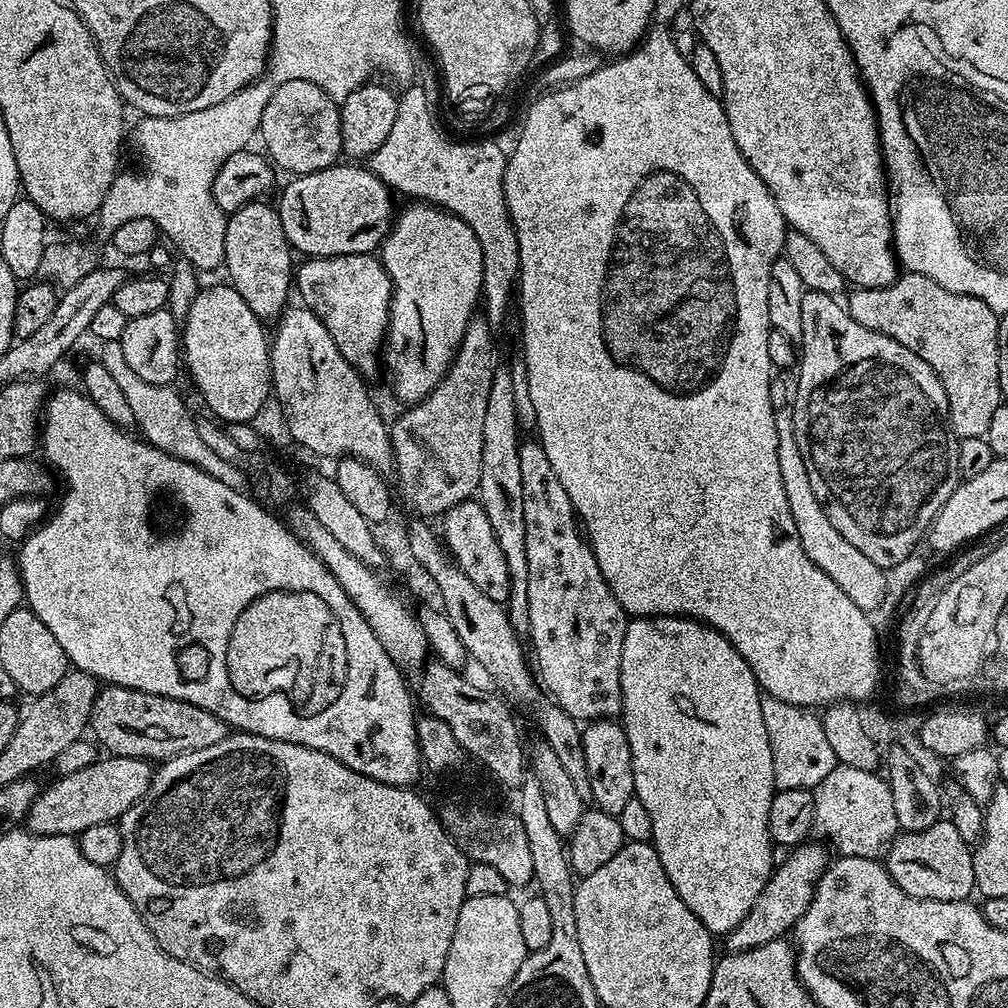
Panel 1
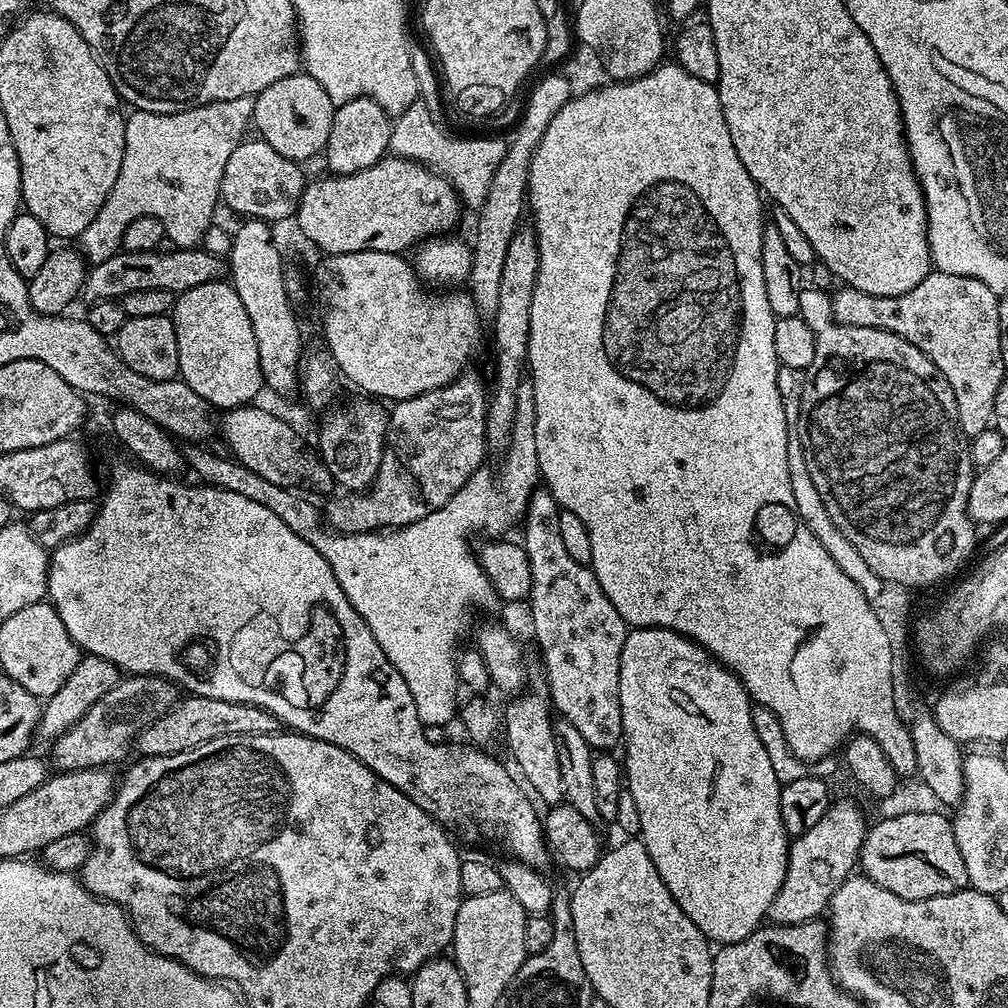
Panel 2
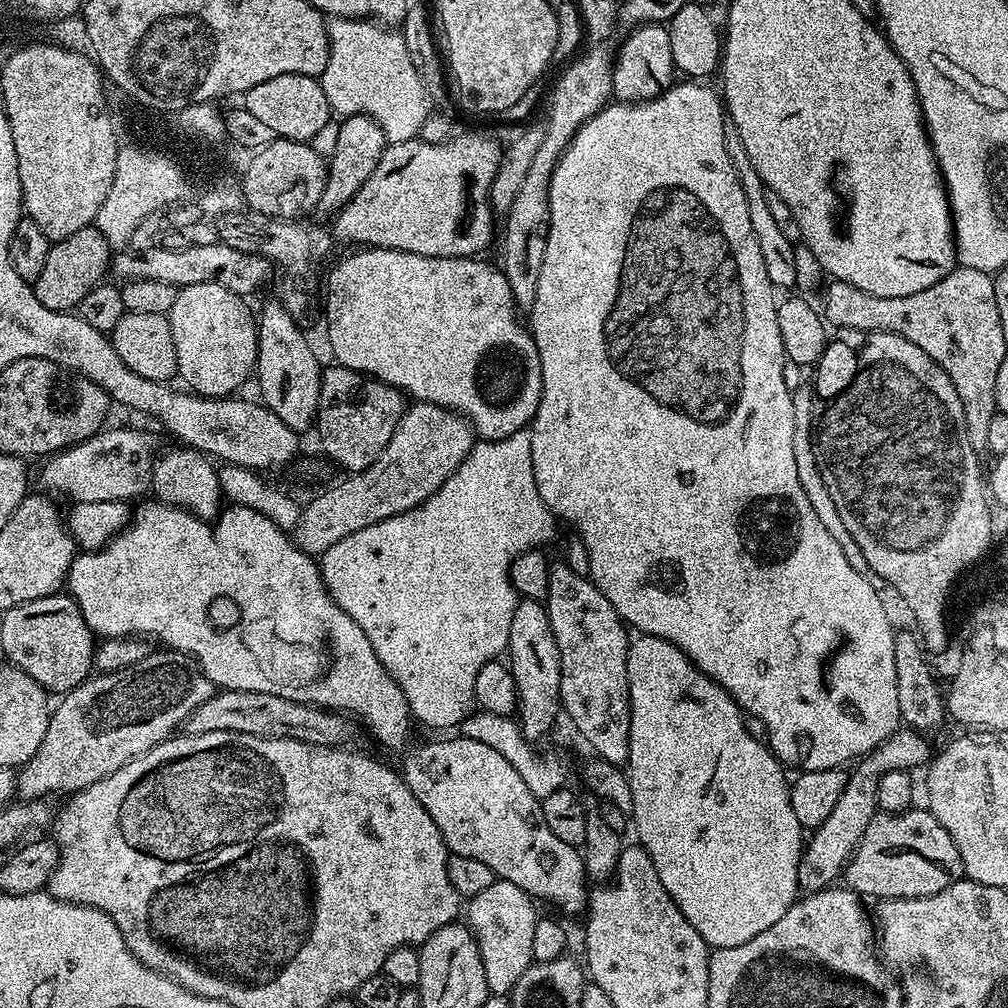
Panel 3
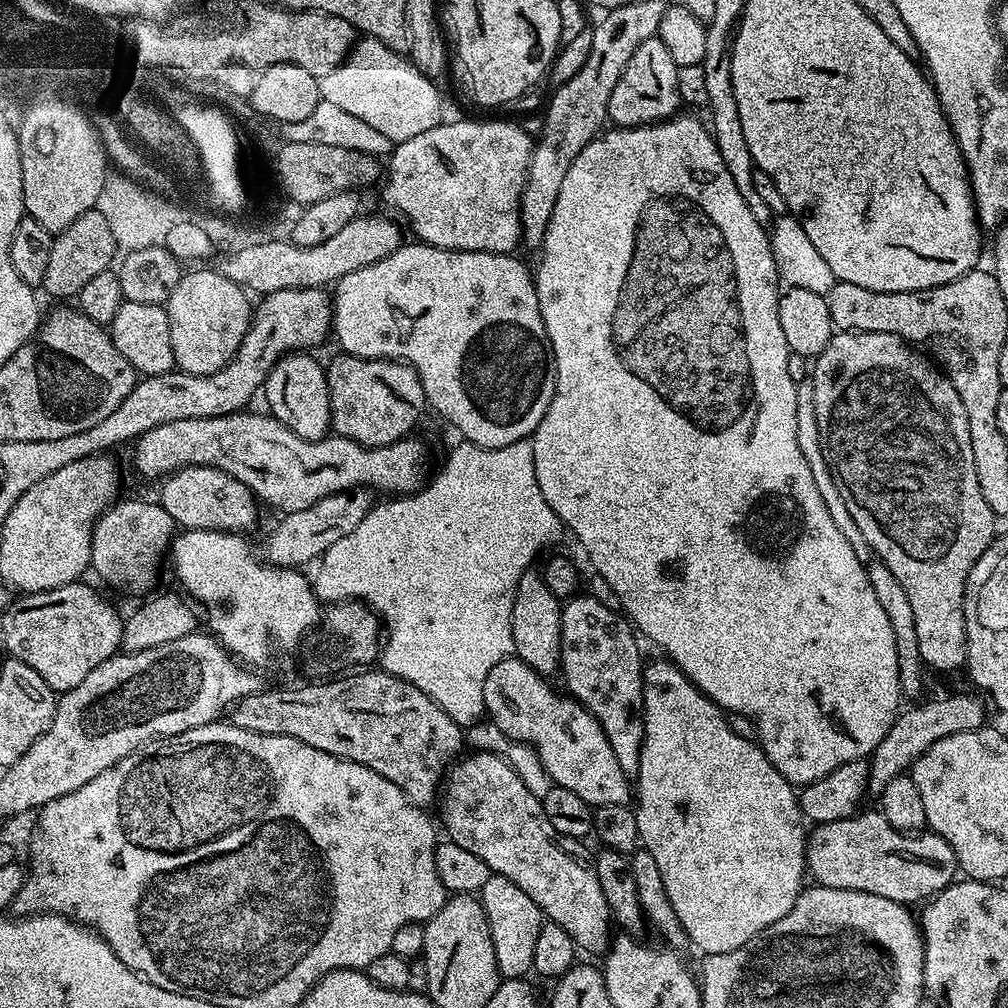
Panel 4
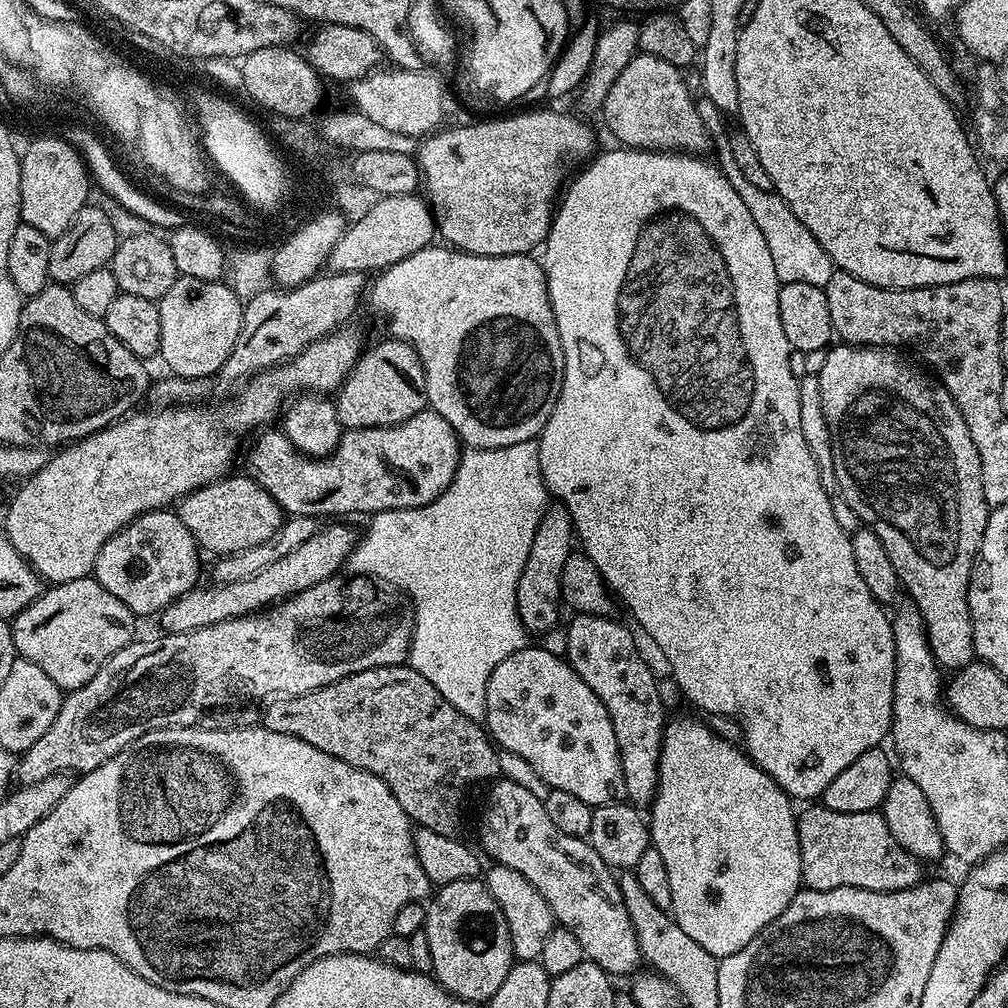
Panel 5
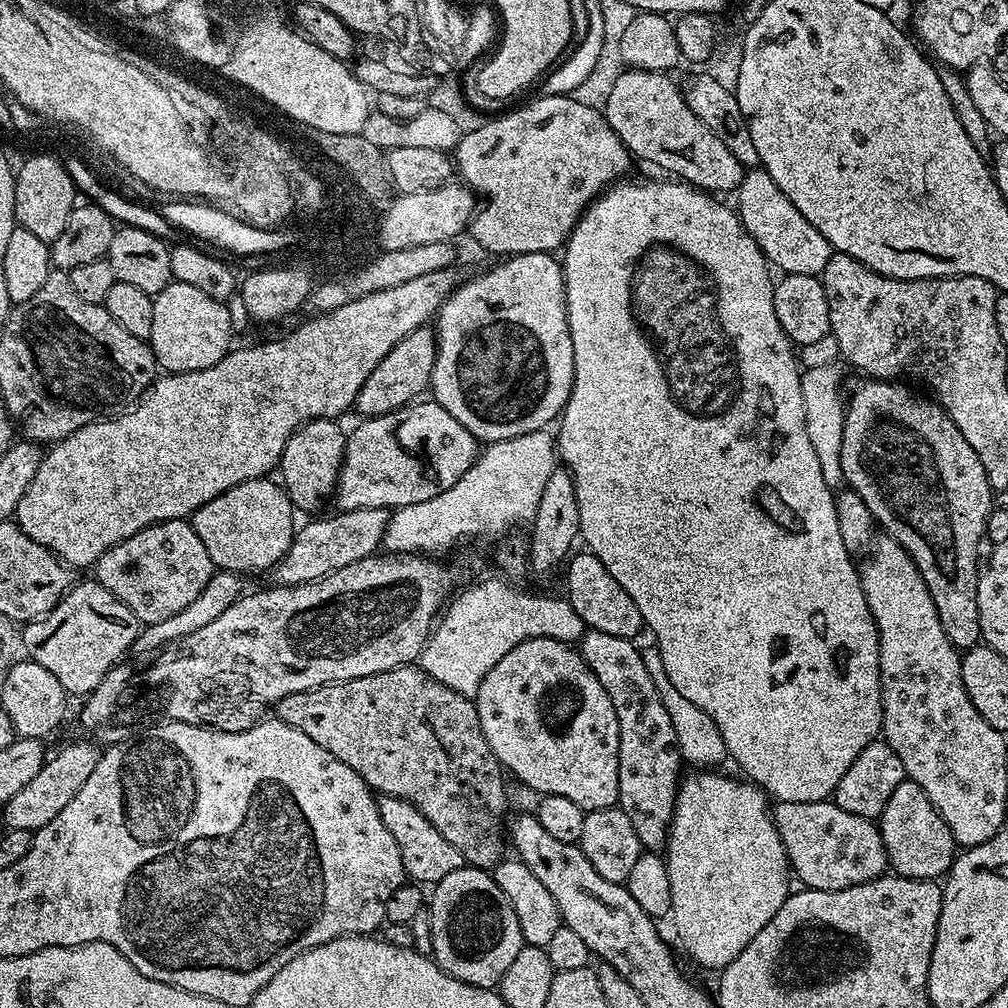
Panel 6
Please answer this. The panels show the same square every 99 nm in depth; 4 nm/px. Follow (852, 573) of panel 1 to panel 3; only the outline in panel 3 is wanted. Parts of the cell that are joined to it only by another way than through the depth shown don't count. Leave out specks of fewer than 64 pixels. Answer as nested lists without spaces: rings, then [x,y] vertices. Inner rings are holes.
[[[811,383],[795,385],[792,388],[792,401],[794,402],[794,462],[798,466],[798,482],[802,482],[802,490],[806,490],[806,498],[810,498],[810,506],[814,506],[814,514],[818,514],[822,526],[826,526],[826,531],[834,537],[834,542],[838,542],[838,546],[842,546],[842,554],[846,554],[846,562],[850,562],[850,566],[854,566],[854,570],[858,570],[858,574],[862,574],[862,578],[866,578],[866,582],[870,582],[870,586],[879,589],[882,584],[880,576],[874,574],[874,570],[870,570],[870,562],[866,562],[866,557],[862,554],[858,542],[854,542],[854,538],[850,538],[850,530],[846,530],[842,518],[838,518],[838,510],[834,507],[833,500],[830,499],[830,490],[826,490],[826,482],[822,482],[822,470],[818,470],[818,462],[814,458],[814,446],[812,445],[813,399],[814,388]]]

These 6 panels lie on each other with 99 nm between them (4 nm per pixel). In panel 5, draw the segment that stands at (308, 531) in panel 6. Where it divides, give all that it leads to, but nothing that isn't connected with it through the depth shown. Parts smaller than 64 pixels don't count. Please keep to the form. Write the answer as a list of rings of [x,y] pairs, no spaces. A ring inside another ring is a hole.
[[[328,522],[314,534],[314,538],[306,538],[298,550],[290,550],[278,562],[266,566],[254,578],[246,578],[246,582],[230,582],[219,584],[212,588],[197,586],[182,594],[174,602],[158,613],[158,621],[165,633],[189,632],[202,626],[214,626],[223,620],[231,620],[234,616],[250,616],[277,602],[296,596],[302,590],[314,586],[323,580],[331,580],[337,575],[339,568],[343,569],[348,556],[356,549],[358,532],[355,532],[348,522]]]

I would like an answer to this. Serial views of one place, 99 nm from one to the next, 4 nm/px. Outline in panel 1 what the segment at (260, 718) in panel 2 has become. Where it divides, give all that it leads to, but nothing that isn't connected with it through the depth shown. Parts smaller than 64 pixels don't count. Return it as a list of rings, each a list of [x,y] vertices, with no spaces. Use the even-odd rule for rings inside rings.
[[[110,684],[97,691],[90,732],[93,732],[91,735],[95,743],[105,753],[163,762],[178,754],[206,750],[206,746],[214,746],[214,742],[225,740],[230,729],[222,718],[210,714],[210,710],[202,710],[202,706]]]

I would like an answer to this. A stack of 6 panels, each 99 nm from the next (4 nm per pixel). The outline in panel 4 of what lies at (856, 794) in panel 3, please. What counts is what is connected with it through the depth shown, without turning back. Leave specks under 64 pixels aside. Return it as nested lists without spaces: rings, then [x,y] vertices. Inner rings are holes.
[[[956,692],[953,696],[942,697],[941,700],[928,700],[925,704],[910,709],[909,712],[908,709],[901,711],[894,726],[886,730],[886,738],[878,742],[868,760],[867,795],[872,798],[879,797],[886,782],[890,782],[893,776],[907,773],[917,758],[930,746],[934,746],[934,742],[954,734],[973,732],[974,729],[981,727],[985,723],[985,701],[979,695],[976,696],[971,696],[968,692]]]

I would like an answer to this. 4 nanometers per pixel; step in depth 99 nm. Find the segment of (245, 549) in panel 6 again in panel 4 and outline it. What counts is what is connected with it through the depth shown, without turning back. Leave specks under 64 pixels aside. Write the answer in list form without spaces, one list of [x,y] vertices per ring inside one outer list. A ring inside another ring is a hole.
[[[192,464],[172,473],[160,486],[158,503],[181,529],[244,534],[256,524],[258,501],[252,491],[217,468]]]

